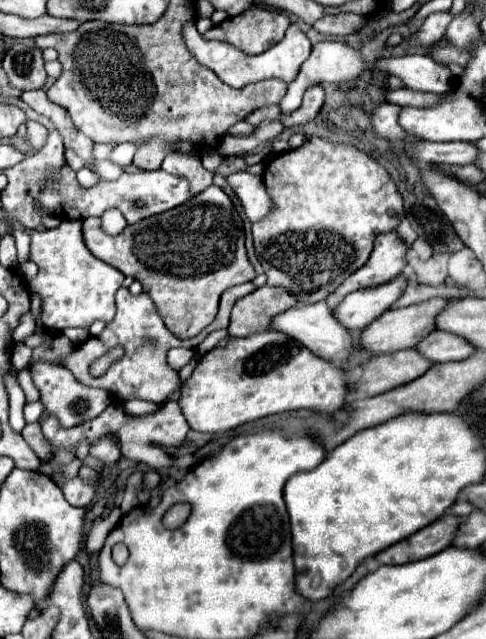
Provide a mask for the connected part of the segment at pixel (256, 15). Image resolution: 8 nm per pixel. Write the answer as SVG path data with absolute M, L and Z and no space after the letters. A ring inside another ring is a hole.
M253 6L243 14L237 14L213 26L203 34L203 38L227 40L235 48L241 48L241 52L245 54L261 54L277 44L287 28L289 18L285 12Z

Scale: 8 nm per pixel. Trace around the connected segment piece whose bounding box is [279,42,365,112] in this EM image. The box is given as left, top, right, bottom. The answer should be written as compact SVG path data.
M319 42L317 46L313 46L311 56L303 62L303 66L299 70L299 76L289 84L287 94L285 94L285 98L281 100L279 106L281 106L283 112L291 112L291 110L299 108L303 92L309 86L319 84L319 82L347 82L347 80L357 78L363 68L365 68L365 62L363 62L359 50L355 50L355 48L347 46L347 44L341 44L341 42Z

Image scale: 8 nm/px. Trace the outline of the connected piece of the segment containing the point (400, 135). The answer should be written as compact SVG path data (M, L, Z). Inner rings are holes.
M379 104L373 110L373 128L375 128L375 132L381 138L387 138L387 140L399 140L399 142L413 140L413 136L405 134L401 130L401 126L397 124L397 114L399 114L399 106L395 106L395 104Z

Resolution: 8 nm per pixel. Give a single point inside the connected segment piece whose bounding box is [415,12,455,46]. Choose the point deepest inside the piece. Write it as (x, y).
(433, 28)

